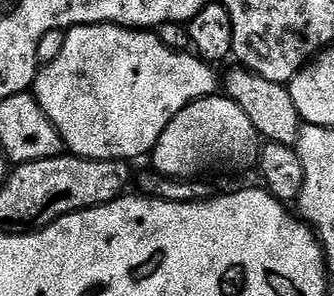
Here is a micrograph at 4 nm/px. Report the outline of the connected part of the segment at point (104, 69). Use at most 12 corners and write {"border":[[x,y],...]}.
{"border":[[66,30],[32,93],[73,157],[151,153],[220,74],[157,33]]}

